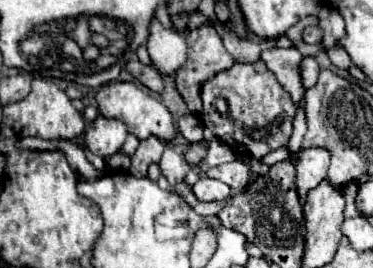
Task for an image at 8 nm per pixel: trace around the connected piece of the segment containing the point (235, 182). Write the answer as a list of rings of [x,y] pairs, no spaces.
[[[232,160],[232,162],[226,162],[226,164],[222,164],[222,166],[216,166],[216,168],[208,170],[208,172],[202,174],[202,176],[222,180],[222,182],[228,184],[232,190],[242,192],[242,190],[248,186],[250,170],[248,170],[248,166],[246,166],[242,160]]]

